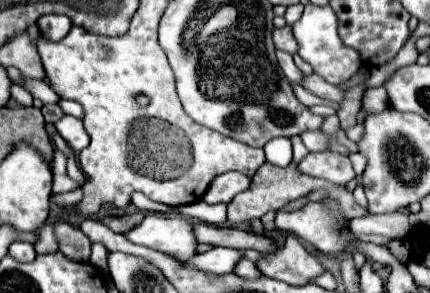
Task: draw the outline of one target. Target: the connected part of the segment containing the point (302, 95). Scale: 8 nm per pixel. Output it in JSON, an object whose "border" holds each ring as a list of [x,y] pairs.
{"border":[[[298,84],[291,85],[297,99],[308,108],[315,105],[321,105],[325,102],[320,97],[315,96],[314,94],[311,94],[309,91],[305,90],[301,85]]]}

